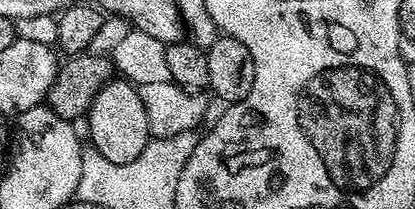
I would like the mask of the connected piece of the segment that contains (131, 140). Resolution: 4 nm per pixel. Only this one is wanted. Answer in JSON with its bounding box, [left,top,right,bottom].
[87,76,151,164]

